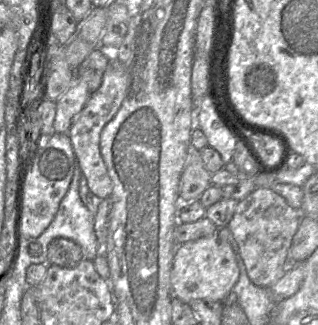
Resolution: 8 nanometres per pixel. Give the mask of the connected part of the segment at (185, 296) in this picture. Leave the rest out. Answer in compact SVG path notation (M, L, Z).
M218 230L213 235L178 245L171 270L173 295L184 303L196 299L219 301L227 297L239 278L239 267L230 244L221 239Z

